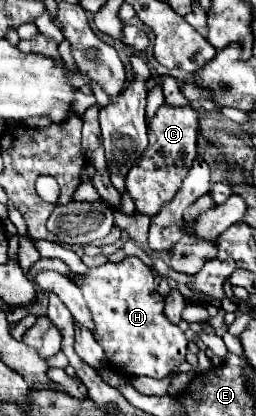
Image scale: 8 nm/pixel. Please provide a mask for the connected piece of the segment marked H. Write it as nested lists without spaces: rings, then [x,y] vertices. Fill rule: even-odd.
[[[126,257],[120,263],[104,263],[88,273],[68,275],[86,297],[94,313],[96,341],[104,347],[108,363],[126,375],[146,375],[164,379],[174,367],[186,361],[188,339],[178,325],[172,325],[164,313],[164,299],[156,291],[152,271],[138,259]],[[144,285],[144,291],[138,287]]]

